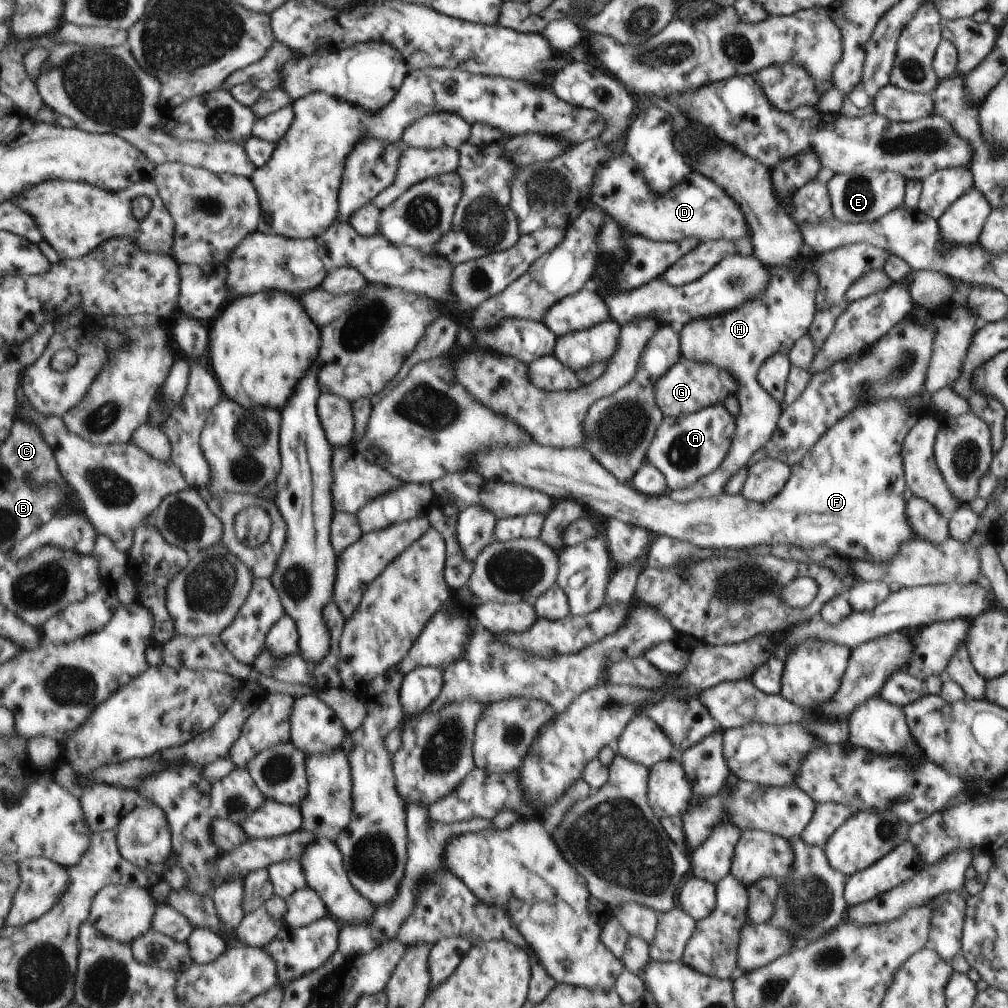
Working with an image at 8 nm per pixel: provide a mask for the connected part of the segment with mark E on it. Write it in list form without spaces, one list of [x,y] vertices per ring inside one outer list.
[[[867,170],[865,176],[835,173],[827,182],[834,218],[844,223],[870,223],[877,221],[893,209],[903,206],[905,196],[902,174]]]

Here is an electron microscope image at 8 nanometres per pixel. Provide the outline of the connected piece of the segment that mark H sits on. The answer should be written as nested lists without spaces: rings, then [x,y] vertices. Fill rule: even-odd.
[[[802,243],[801,252],[802,263],[797,263],[794,267],[777,265],[769,268],[769,281],[758,297],[745,301],[734,309],[687,321],[677,329],[678,338],[681,340],[678,346],[679,354],[684,359],[723,367],[728,376],[731,375],[736,380],[738,390],[733,395],[739,404],[739,414],[735,417],[736,430],[730,450],[722,464],[695,485],[682,490],[667,491],[671,501],[686,503],[693,499],[716,497],[725,493],[724,488],[729,477],[745,467],[747,460],[764,446],[771,433],[776,430],[782,405],[759,386],[756,374],[767,357],[775,353],[787,354],[794,342],[807,334],[813,320],[818,278],[812,264],[816,255],[805,243]]]

